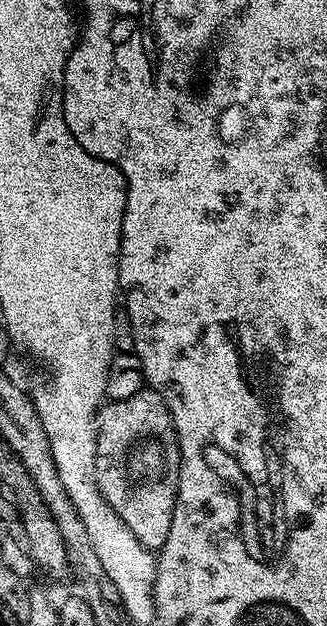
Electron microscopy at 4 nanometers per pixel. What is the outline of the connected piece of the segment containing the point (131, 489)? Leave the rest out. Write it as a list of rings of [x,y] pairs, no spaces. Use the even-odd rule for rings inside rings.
[[[144,387],[128,399],[107,400],[99,408],[96,420],[98,490],[145,549],[161,550],[172,527],[182,462],[174,421],[164,399],[153,389]]]

